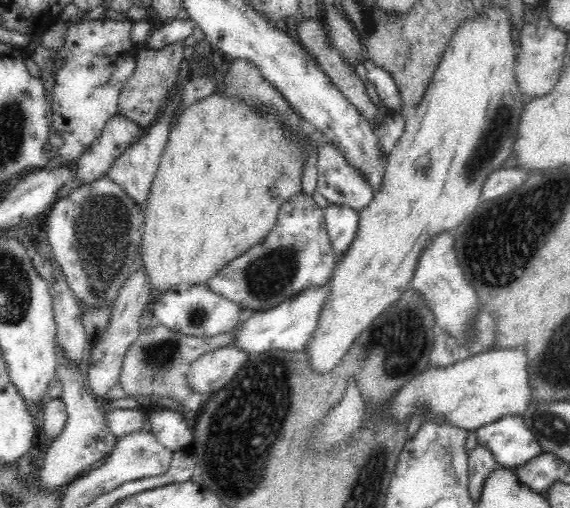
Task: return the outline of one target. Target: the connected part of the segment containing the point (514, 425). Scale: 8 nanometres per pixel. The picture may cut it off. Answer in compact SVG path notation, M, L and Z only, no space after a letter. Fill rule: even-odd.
M504 416L494 423L479 427L477 429L477 440L477 446L483 445L487 447L499 466L508 468L521 467L521 465L525 465L531 459L544 453L534 434L527 429L524 420L520 416Z

